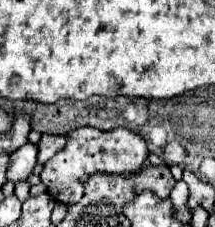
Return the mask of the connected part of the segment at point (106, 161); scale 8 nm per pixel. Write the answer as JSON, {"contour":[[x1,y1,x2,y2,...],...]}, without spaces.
{"contour":[[77,127,67,135,67,145,63,151,55,153,41,171,41,181,49,189,49,195,59,203,77,203,81,199,81,177,93,173,117,173,117,175,133,175,147,161,147,141,127,129,117,127,113,131,99,131,95,127]]}

